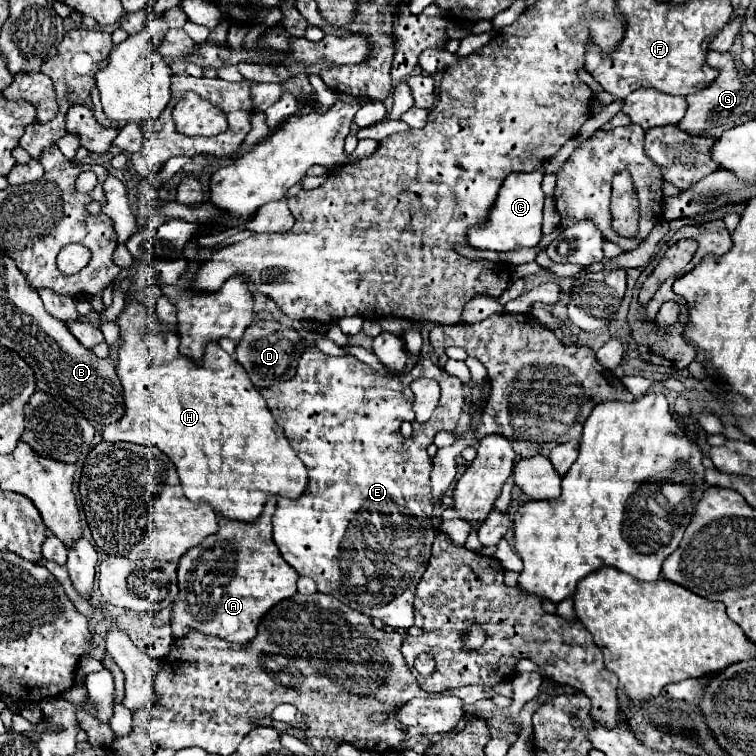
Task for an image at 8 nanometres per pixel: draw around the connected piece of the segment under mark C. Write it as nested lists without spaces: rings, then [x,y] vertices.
[[[543,169],[531,171],[531,173],[511,173],[503,187],[499,189],[497,201],[489,213],[489,219],[481,227],[469,229],[469,245],[475,249],[491,249],[491,251],[513,251],[513,249],[531,249],[539,245],[543,233],[541,233],[541,223],[543,223],[543,189],[541,189],[541,179],[543,179]]]

